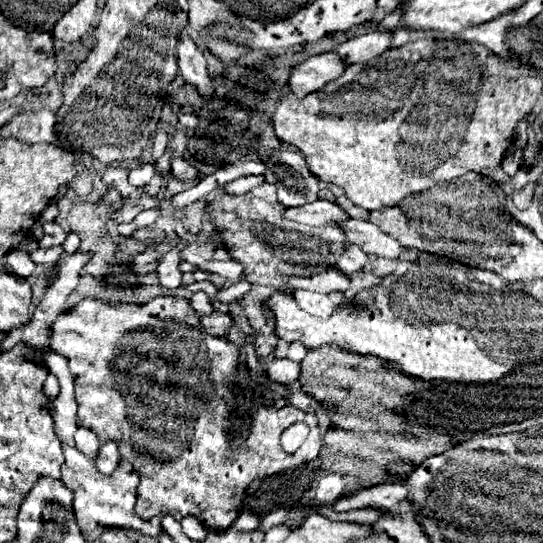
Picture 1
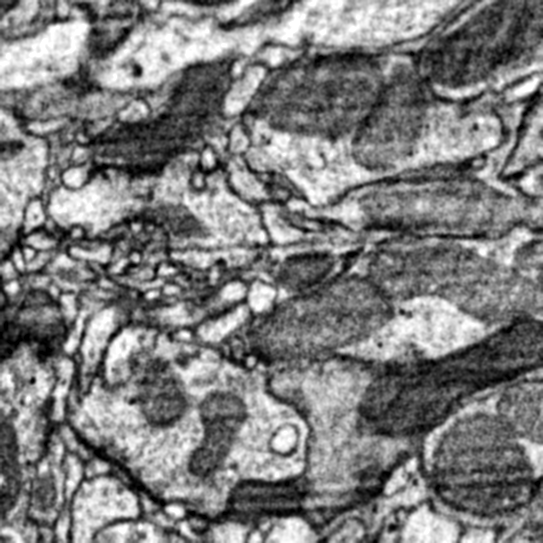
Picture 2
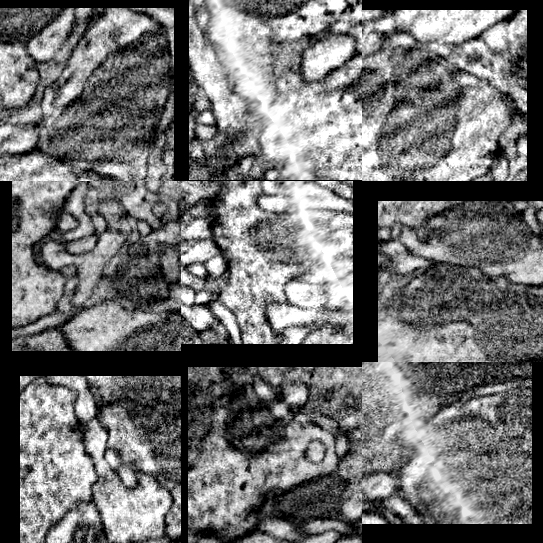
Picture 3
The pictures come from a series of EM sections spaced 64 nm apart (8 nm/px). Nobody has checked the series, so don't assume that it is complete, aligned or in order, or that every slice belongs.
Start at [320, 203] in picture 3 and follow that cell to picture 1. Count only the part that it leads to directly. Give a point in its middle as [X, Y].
[319, 213]

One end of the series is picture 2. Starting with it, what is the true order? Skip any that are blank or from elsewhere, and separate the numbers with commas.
2, 1, 3

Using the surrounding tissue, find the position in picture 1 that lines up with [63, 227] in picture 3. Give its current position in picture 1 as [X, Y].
[33, 237]

